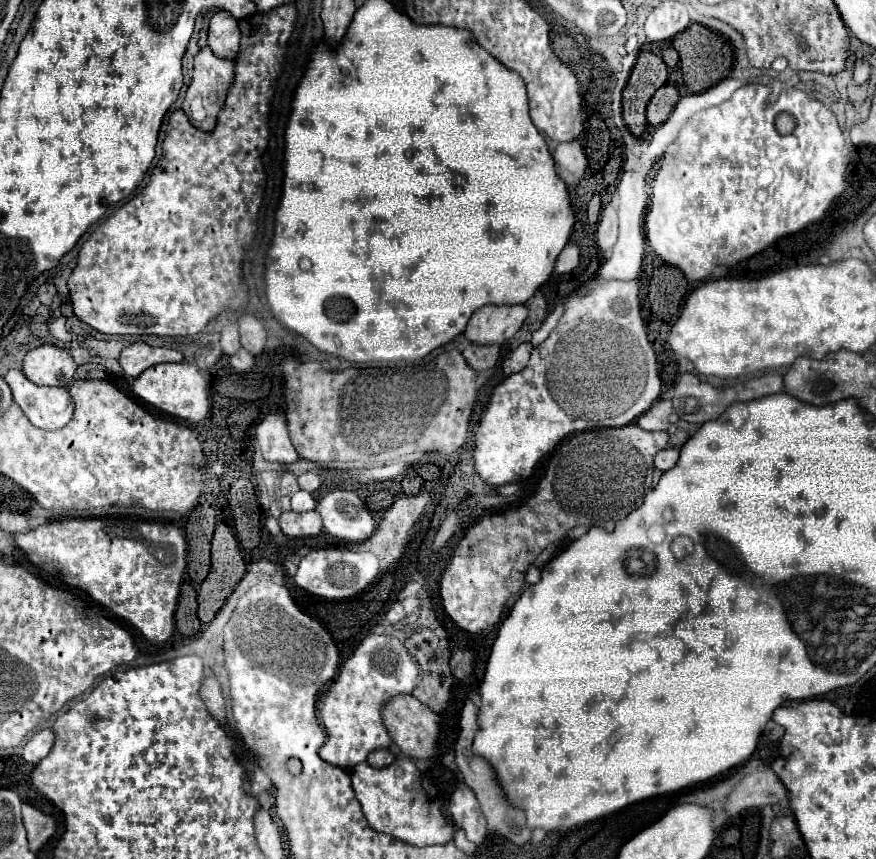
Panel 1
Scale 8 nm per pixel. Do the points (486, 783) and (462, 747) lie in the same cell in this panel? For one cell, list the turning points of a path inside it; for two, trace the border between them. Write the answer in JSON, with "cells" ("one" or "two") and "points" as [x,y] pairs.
{"cells":"one","points":[[467,771]]}

